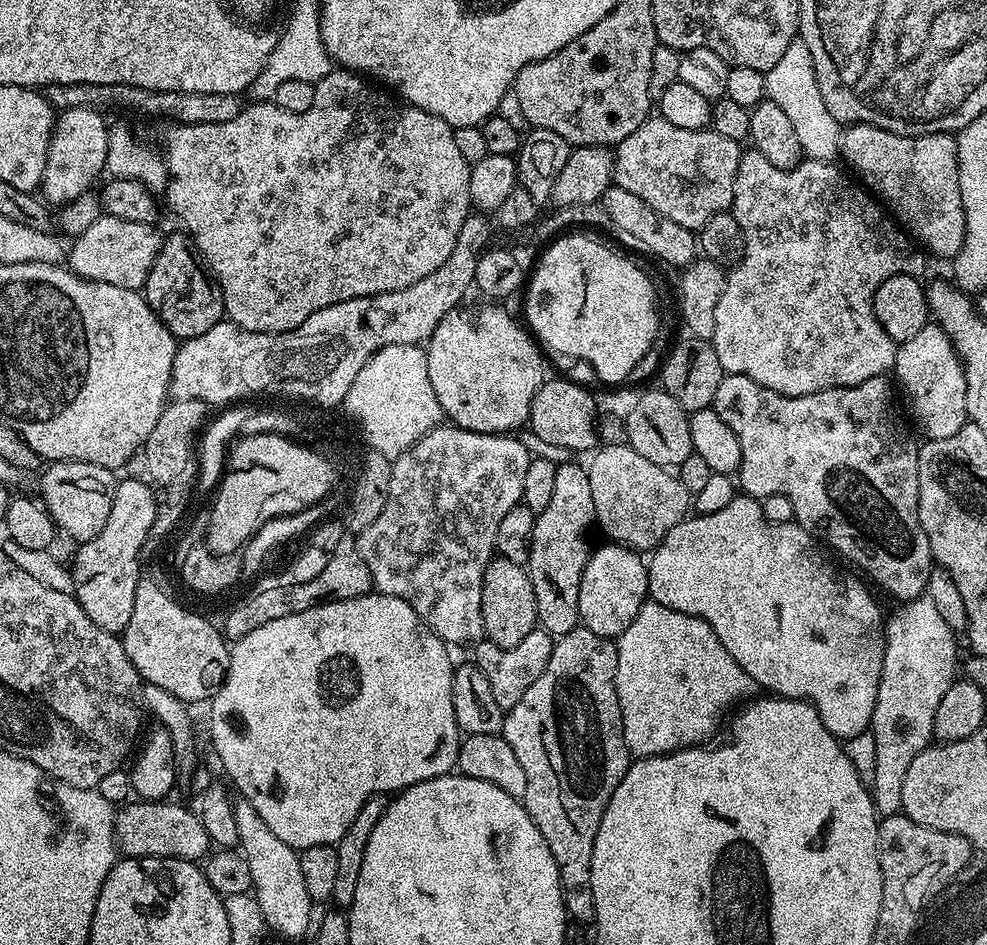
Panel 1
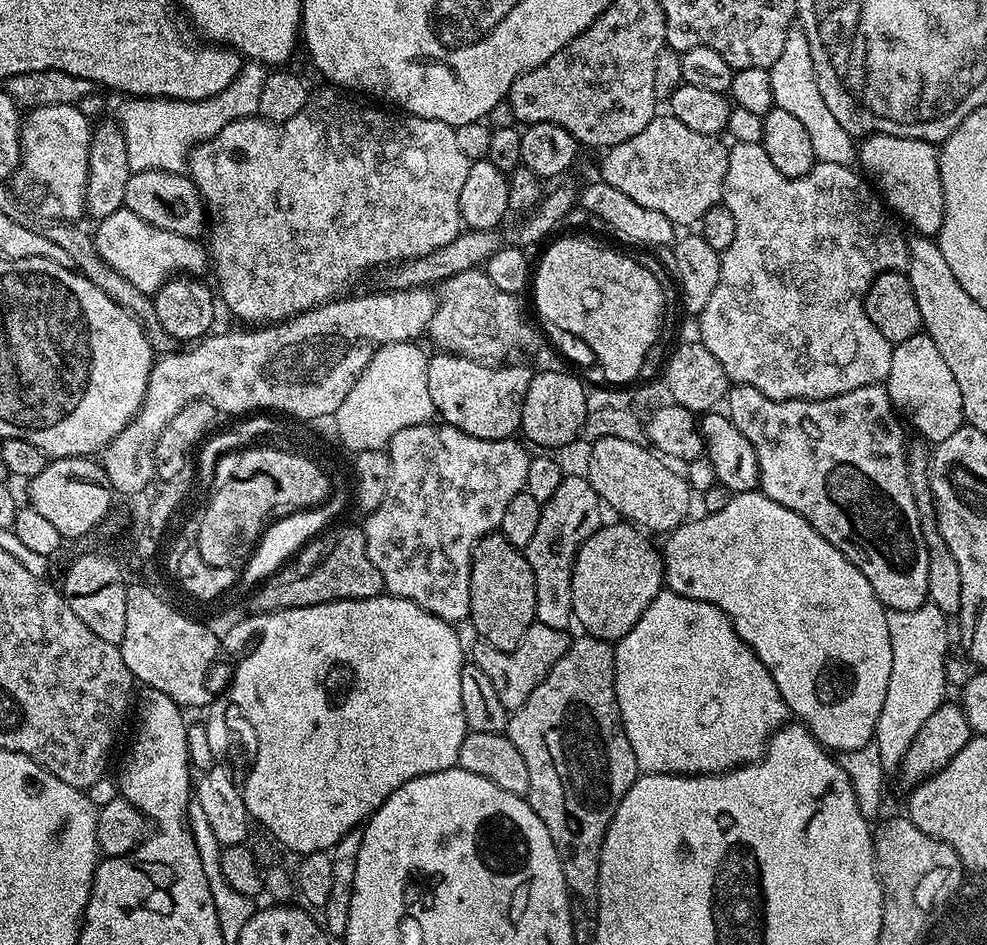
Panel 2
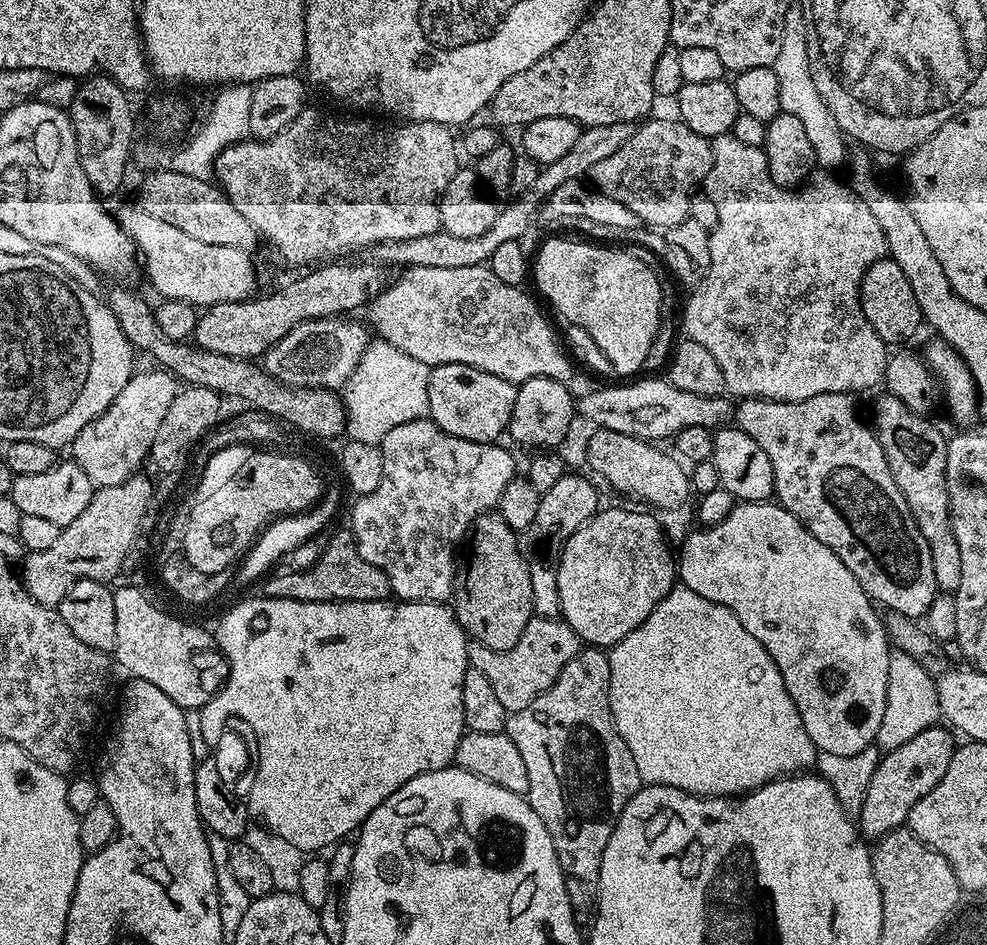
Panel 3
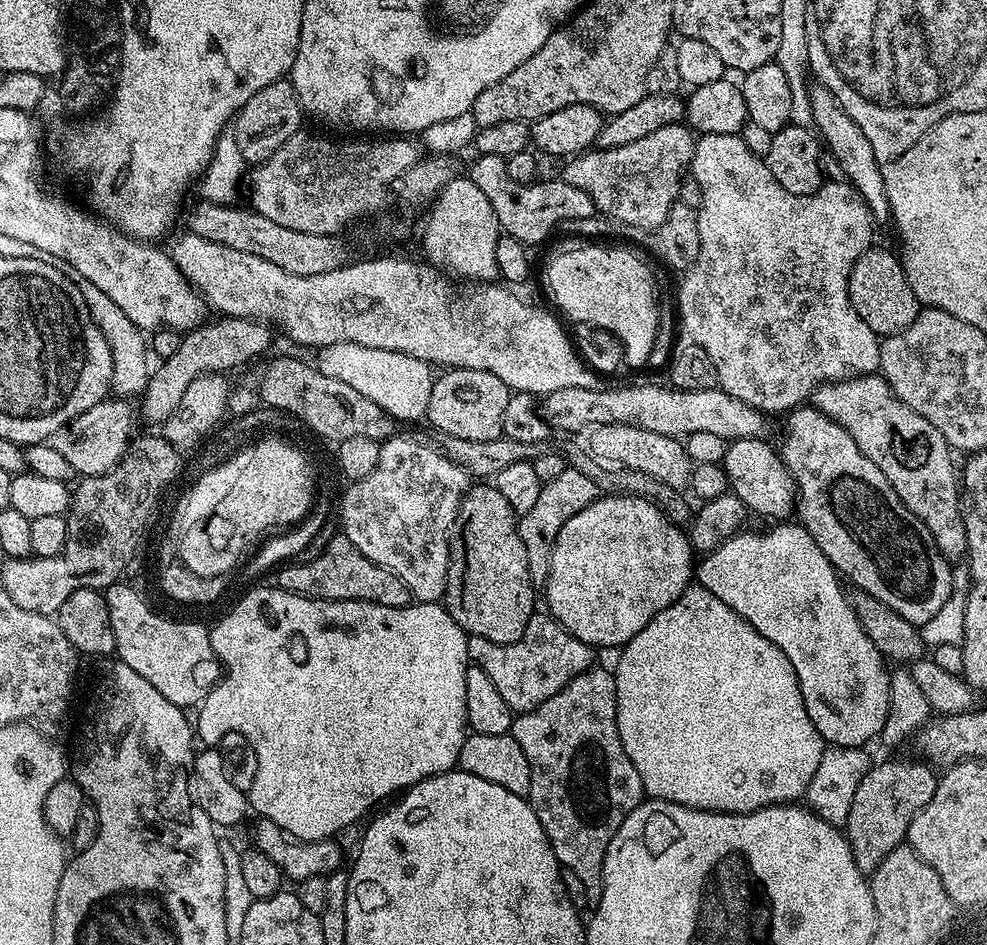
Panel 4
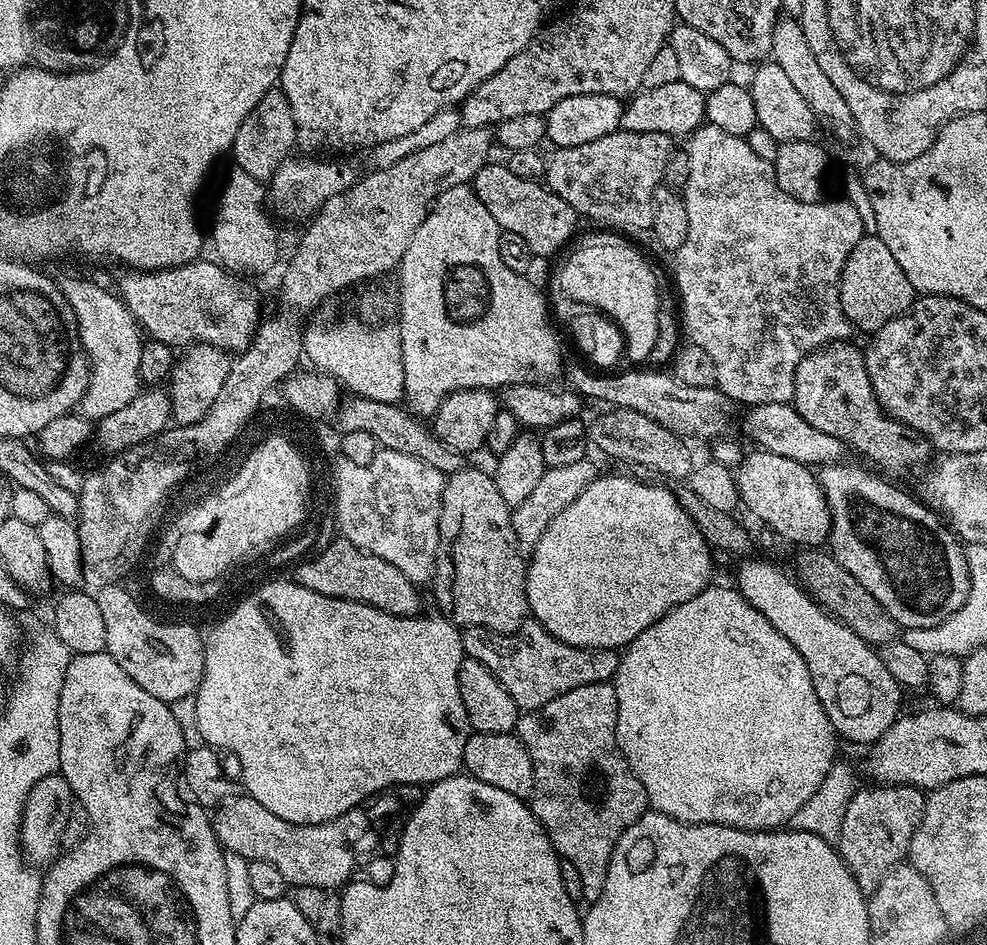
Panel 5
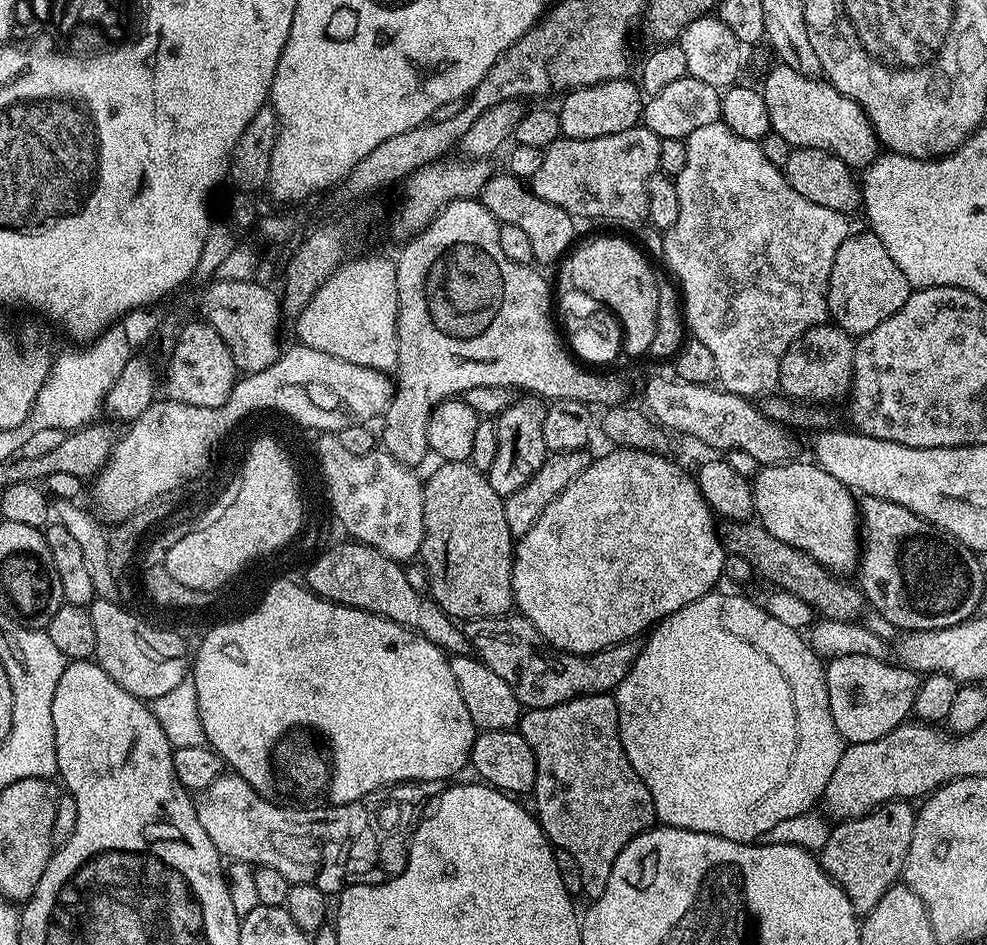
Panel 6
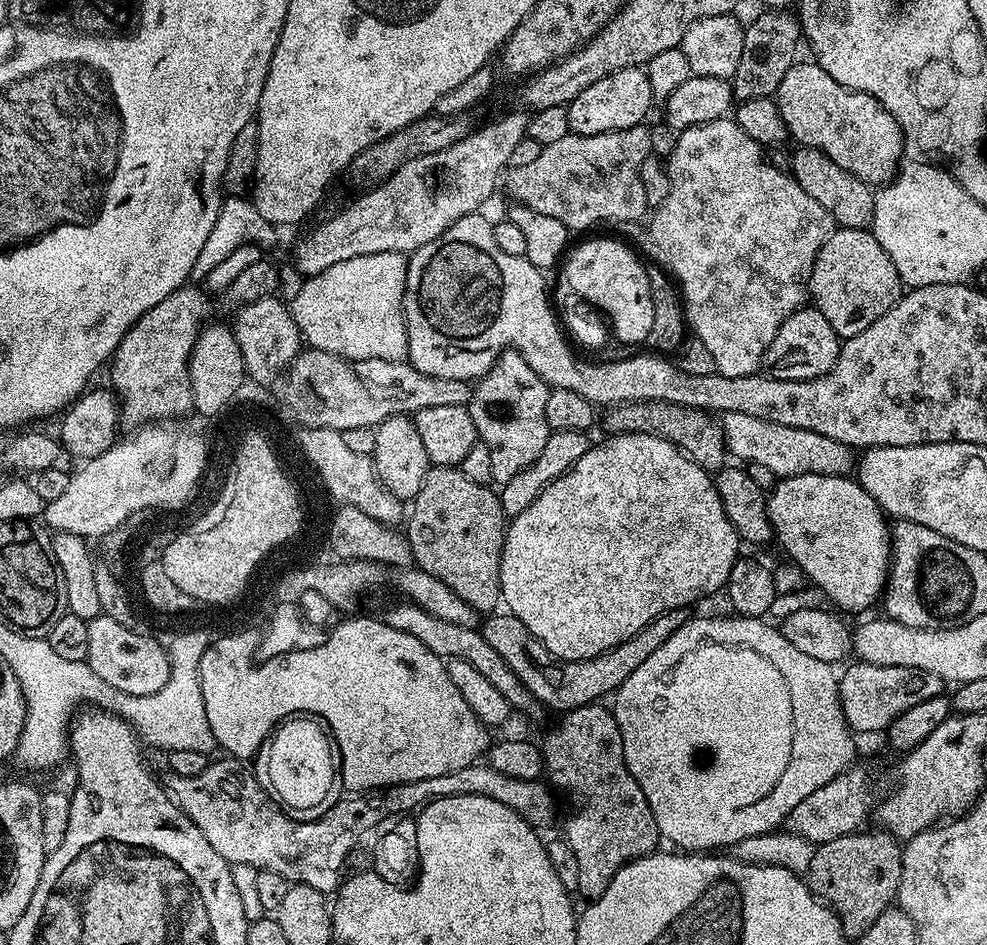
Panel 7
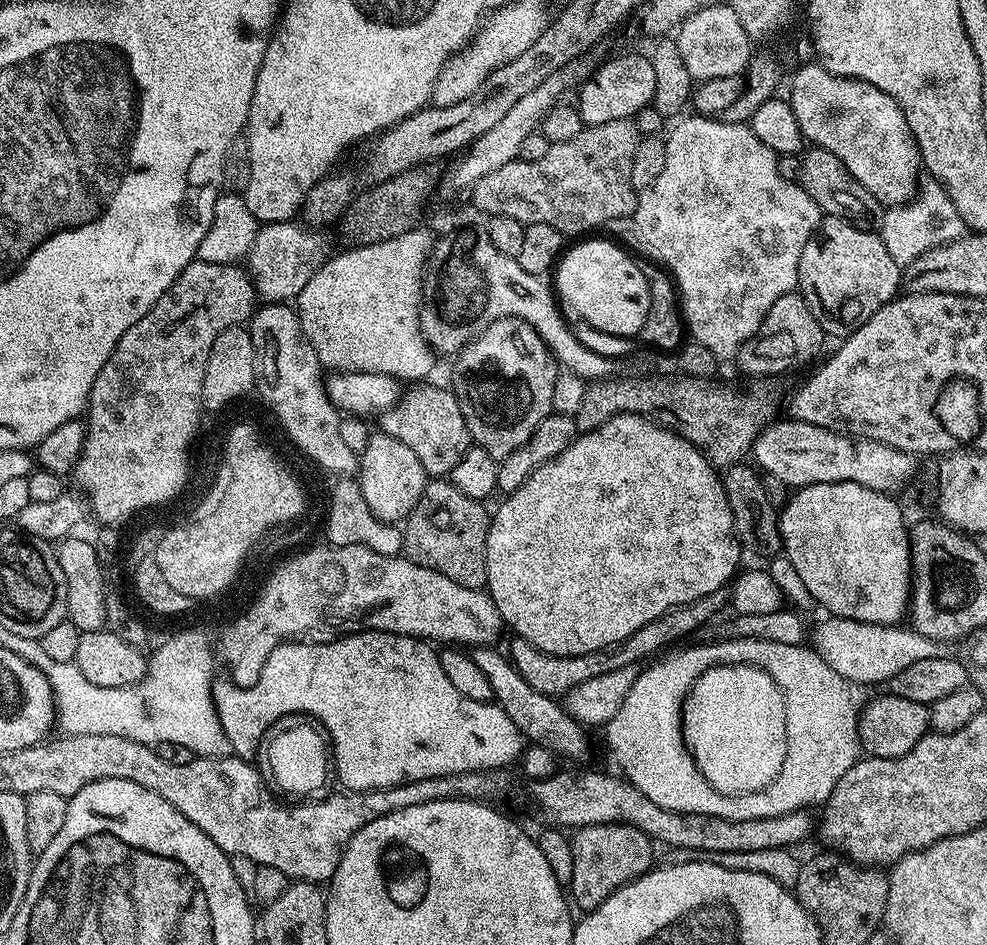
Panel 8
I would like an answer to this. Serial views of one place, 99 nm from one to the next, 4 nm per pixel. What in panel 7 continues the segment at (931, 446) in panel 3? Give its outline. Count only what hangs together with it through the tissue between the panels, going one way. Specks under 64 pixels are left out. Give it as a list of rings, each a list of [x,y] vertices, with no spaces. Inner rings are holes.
[[[814,306],[799,308],[790,318],[778,326],[774,342],[764,355],[763,371],[779,380],[809,380],[826,374],[834,366],[840,353],[841,337],[836,335],[834,326]]]

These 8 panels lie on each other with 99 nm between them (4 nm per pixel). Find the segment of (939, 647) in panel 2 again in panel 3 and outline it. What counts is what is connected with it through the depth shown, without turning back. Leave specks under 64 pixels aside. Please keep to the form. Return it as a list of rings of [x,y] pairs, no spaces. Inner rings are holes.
[[[893,651],[889,671],[886,711],[882,716],[882,723],[878,728],[875,743],[884,752],[897,749],[902,746],[902,743],[914,738],[915,734],[920,734],[922,730],[933,727],[941,717],[935,679],[918,661],[905,653]]]

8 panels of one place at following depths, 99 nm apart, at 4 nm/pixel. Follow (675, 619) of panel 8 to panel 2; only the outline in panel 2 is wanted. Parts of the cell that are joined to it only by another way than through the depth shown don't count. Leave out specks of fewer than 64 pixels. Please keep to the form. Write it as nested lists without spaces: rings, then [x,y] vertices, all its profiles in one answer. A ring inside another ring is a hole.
[[[534,623],[526,630],[526,634],[522,634],[522,642],[518,642],[514,650],[503,652],[486,643],[476,642],[470,648],[470,660],[478,670],[482,670],[482,674],[486,674],[486,678],[490,678],[502,706],[515,710],[522,706],[522,702],[526,702],[526,698],[530,698],[530,694],[534,694],[534,686],[538,686],[542,678],[550,674],[554,662],[566,654],[570,643],[568,635],[565,630]]]

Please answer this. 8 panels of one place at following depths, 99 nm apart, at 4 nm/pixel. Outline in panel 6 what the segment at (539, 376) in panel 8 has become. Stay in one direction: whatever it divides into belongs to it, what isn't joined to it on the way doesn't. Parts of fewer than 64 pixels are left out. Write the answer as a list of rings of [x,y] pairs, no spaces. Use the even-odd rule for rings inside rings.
[[[531,394],[513,399],[504,412],[495,417],[496,429],[498,430],[498,454],[494,454],[494,466],[486,473],[490,486],[500,496],[506,497],[514,494],[514,490],[522,490],[534,474],[542,466],[544,459],[550,455],[545,440],[542,438],[542,418],[546,407],[543,399]]]

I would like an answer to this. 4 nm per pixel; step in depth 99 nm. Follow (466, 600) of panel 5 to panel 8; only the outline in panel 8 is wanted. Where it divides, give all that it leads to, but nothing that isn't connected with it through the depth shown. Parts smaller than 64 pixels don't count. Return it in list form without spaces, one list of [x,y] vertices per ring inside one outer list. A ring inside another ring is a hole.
[[[432,478],[424,485],[422,498],[414,506],[414,510],[403,521],[404,533],[403,555],[418,566],[426,566],[426,570],[434,570],[438,574],[446,574],[450,582],[458,582],[458,586],[470,586],[483,589],[488,582],[486,570],[486,534],[488,533],[489,509],[484,509],[481,501],[470,498],[454,486],[451,479]]]

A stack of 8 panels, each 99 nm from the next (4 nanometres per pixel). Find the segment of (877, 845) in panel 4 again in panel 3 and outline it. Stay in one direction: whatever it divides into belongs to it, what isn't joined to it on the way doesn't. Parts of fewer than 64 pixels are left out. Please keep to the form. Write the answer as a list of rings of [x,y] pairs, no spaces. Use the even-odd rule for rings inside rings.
[[[940,727],[926,728],[897,749],[881,755],[878,770],[874,770],[870,786],[866,786],[866,802],[862,802],[858,817],[858,827],[865,837],[879,838],[895,828],[905,827],[910,810],[914,810],[916,803],[942,782],[942,774],[946,774],[950,767],[950,758],[956,753],[958,740],[947,727]]]

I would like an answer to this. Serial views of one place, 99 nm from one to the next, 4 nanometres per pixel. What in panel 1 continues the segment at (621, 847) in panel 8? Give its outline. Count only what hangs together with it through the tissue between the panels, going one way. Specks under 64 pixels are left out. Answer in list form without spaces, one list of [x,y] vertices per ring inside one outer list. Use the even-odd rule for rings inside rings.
[[[577,626],[559,637],[552,645],[546,670],[538,674],[534,686],[530,686],[530,690],[526,690],[522,698],[518,698],[516,705],[507,709],[502,733],[504,740],[510,742],[510,750],[514,750],[514,755],[526,774],[526,794],[522,801],[524,808],[530,814],[534,826],[538,826],[542,838],[546,838],[550,854],[554,854],[564,899],[564,911],[581,926],[591,925],[596,918],[594,890],[590,882],[594,838],[598,834],[602,814],[618,782],[622,782],[630,763],[616,689],[616,643],[615,639],[594,634],[583,626]]]

